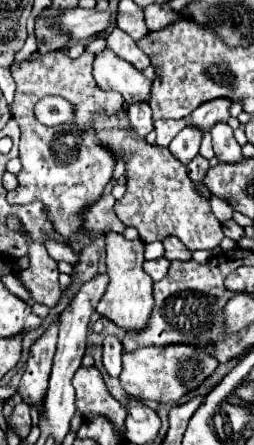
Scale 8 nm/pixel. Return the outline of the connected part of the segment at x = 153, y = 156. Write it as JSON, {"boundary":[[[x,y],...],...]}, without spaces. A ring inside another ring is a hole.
{"boundary":[[[126,110],[118,112],[116,116],[98,116],[94,130],[98,134],[98,140],[114,150],[116,158],[126,158],[128,190],[120,200],[116,200],[114,210],[126,226],[138,230],[142,242],[154,242],[164,240],[166,236],[176,236],[190,252],[214,250],[216,246],[220,246],[224,238],[222,224],[212,214],[210,202],[200,198],[200,194],[194,190],[186,168],[170,154],[168,148],[156,148],[146,140],[136,140],[136,136],[128,132]]]}

